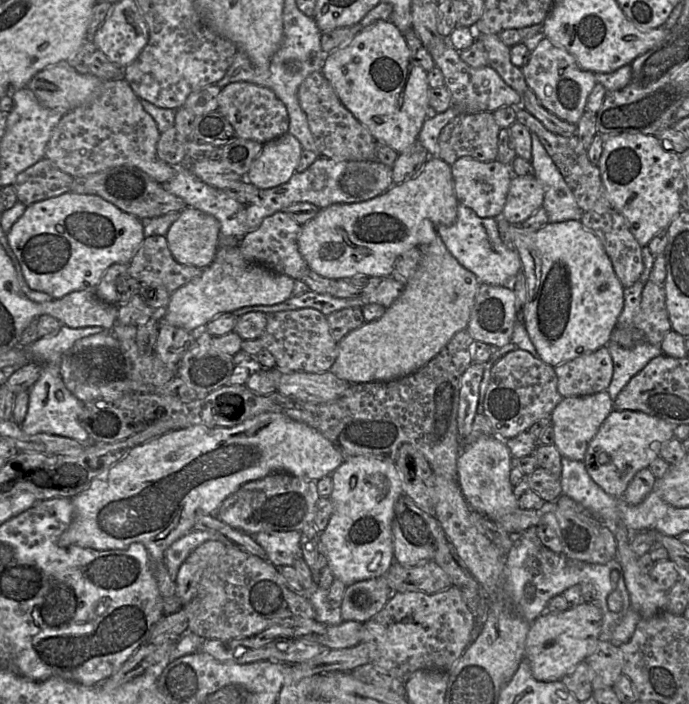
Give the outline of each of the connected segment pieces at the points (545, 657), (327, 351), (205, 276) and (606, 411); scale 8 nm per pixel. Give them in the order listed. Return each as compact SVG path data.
M580 603L576 607L559 613L544 612L535 619L527 634L525 657L529 663L532 676L541 682L558 681L572 671L578 664L585 661L596 649L602 630L602 612L595 604Z
M315 308L269 313L259 339L263 349L274 356L276 367L282 372L322 373L333 366L338 355L338 343L330 334L327 317Z
M239 245L218 248L213 261L189 283L176 289L167 306L159 312L160 320L198 333L205 325L223 313L231 313L246 306L274 305L290 297L295 279L276 273L259 264L246 261Z
M608 390L589 396L563 397L551 414L554 445L563 457L583 461L590 441L614 409Z

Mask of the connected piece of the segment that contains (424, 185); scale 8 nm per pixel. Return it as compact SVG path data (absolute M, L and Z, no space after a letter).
M430 157L415 176L394 184L375 198L358 203L336 203L320 209L313 219L302 225L298 238L299 251L311 270L329 279L349 280L356 275L388 277L401 254L423 245L422 222L430 220L435 228L453 224L457 218L458 205L451 165L439 157Z

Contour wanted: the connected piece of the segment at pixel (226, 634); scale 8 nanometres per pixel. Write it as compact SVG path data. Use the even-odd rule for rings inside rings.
M216 539L198 546L182 563L176 577L175 596L183 606L193 598L198 602L186 633L205 639L243 639L271 626L295 628L306 620L315 620L310 601L291 590L277 567Z

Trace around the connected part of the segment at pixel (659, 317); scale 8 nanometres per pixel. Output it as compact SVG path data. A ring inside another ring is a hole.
M648 280L637 314L628 326L615 327L610 341L624 348L633 348L642 343L660 345L670 330L663 284Z

